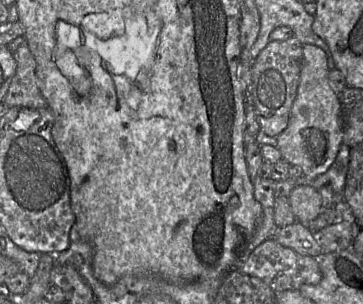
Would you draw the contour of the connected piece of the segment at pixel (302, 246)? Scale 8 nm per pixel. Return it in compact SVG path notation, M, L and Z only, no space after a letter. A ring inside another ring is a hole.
M298 221L279 228L272 238L282 246L291 248L302 255L318 259L323 254L316 234Z

